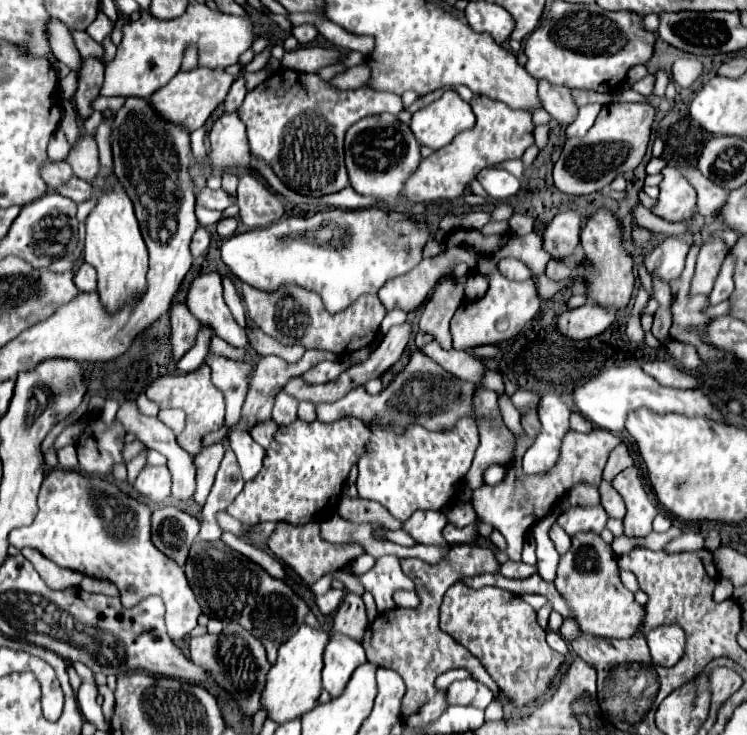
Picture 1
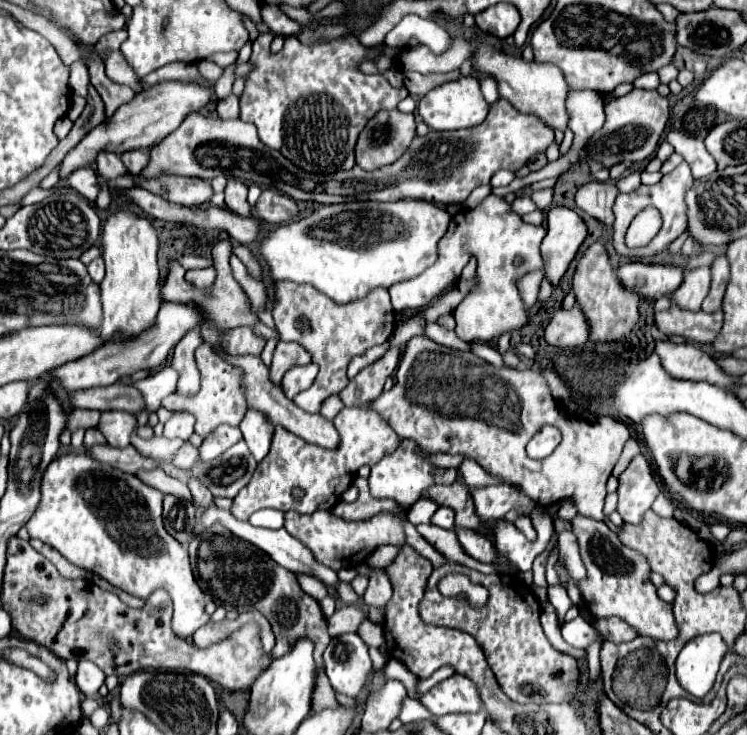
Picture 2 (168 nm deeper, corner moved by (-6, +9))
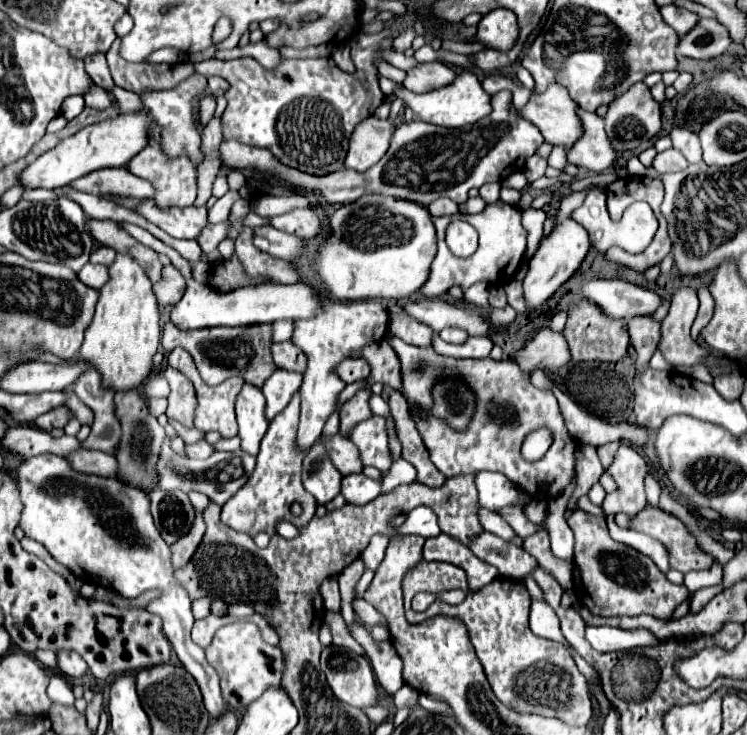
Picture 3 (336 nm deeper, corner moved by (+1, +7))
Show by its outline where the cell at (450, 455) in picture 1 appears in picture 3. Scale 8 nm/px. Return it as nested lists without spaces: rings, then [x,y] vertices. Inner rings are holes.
[[[385,473],[379,479],[371,479],[371,477],[365,477],[365,475],[343,477],[341,493],[347,497],[347,503],[363,505],[363,503],[373,501],[381,493],[383,479],[385,479]]]

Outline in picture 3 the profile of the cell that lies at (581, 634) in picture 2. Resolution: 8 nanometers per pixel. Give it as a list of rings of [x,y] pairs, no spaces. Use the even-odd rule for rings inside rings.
[[[587,627],[585,639],[599,653],[627,651],[627,649],[633,649],[633,647],[647,647],[647,645],[661,643],[659,639],[655,639],[645,629],[625,631],[625,629],[617,629],[617,627]]]

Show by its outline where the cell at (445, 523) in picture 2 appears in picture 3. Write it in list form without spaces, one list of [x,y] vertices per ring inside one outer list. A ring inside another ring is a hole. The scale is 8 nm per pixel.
[[[417,507],[409,513],[407,521],[397,527],[399,535],[421,535],[421,537],[435,537],[441,533],[439,521],[435,511],[429,511],[429,507]]]

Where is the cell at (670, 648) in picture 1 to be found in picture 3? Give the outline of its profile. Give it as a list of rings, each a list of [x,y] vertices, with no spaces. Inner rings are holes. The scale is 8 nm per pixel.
[[[575,509],[567,523],[575,533],[575,593],[579,589],[579,601],[589,607],[593,615],[635,617],[647,613],[663,621],[673,619],[673,611],[689,595],[687,587],[669,583],[649,557],[613,541],[609,537],[605,517],[595,517],[583,509]]]

